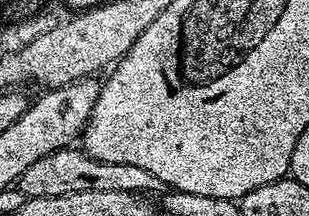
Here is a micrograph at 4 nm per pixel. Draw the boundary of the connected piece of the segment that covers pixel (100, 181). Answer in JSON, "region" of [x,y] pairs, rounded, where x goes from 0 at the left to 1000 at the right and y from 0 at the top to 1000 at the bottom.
{"region":[[[230,676],[152,713],[133,741],[84,778],[65,819],[58,870],[81,912],[133,917],[136,907],[220,903],[259,884],[434,884],[440,894],[518,898],[534,884],[534,856],[511,815],[476,796],[466,778],[427,759],[356,759],[291,727],[269,690]]]}

